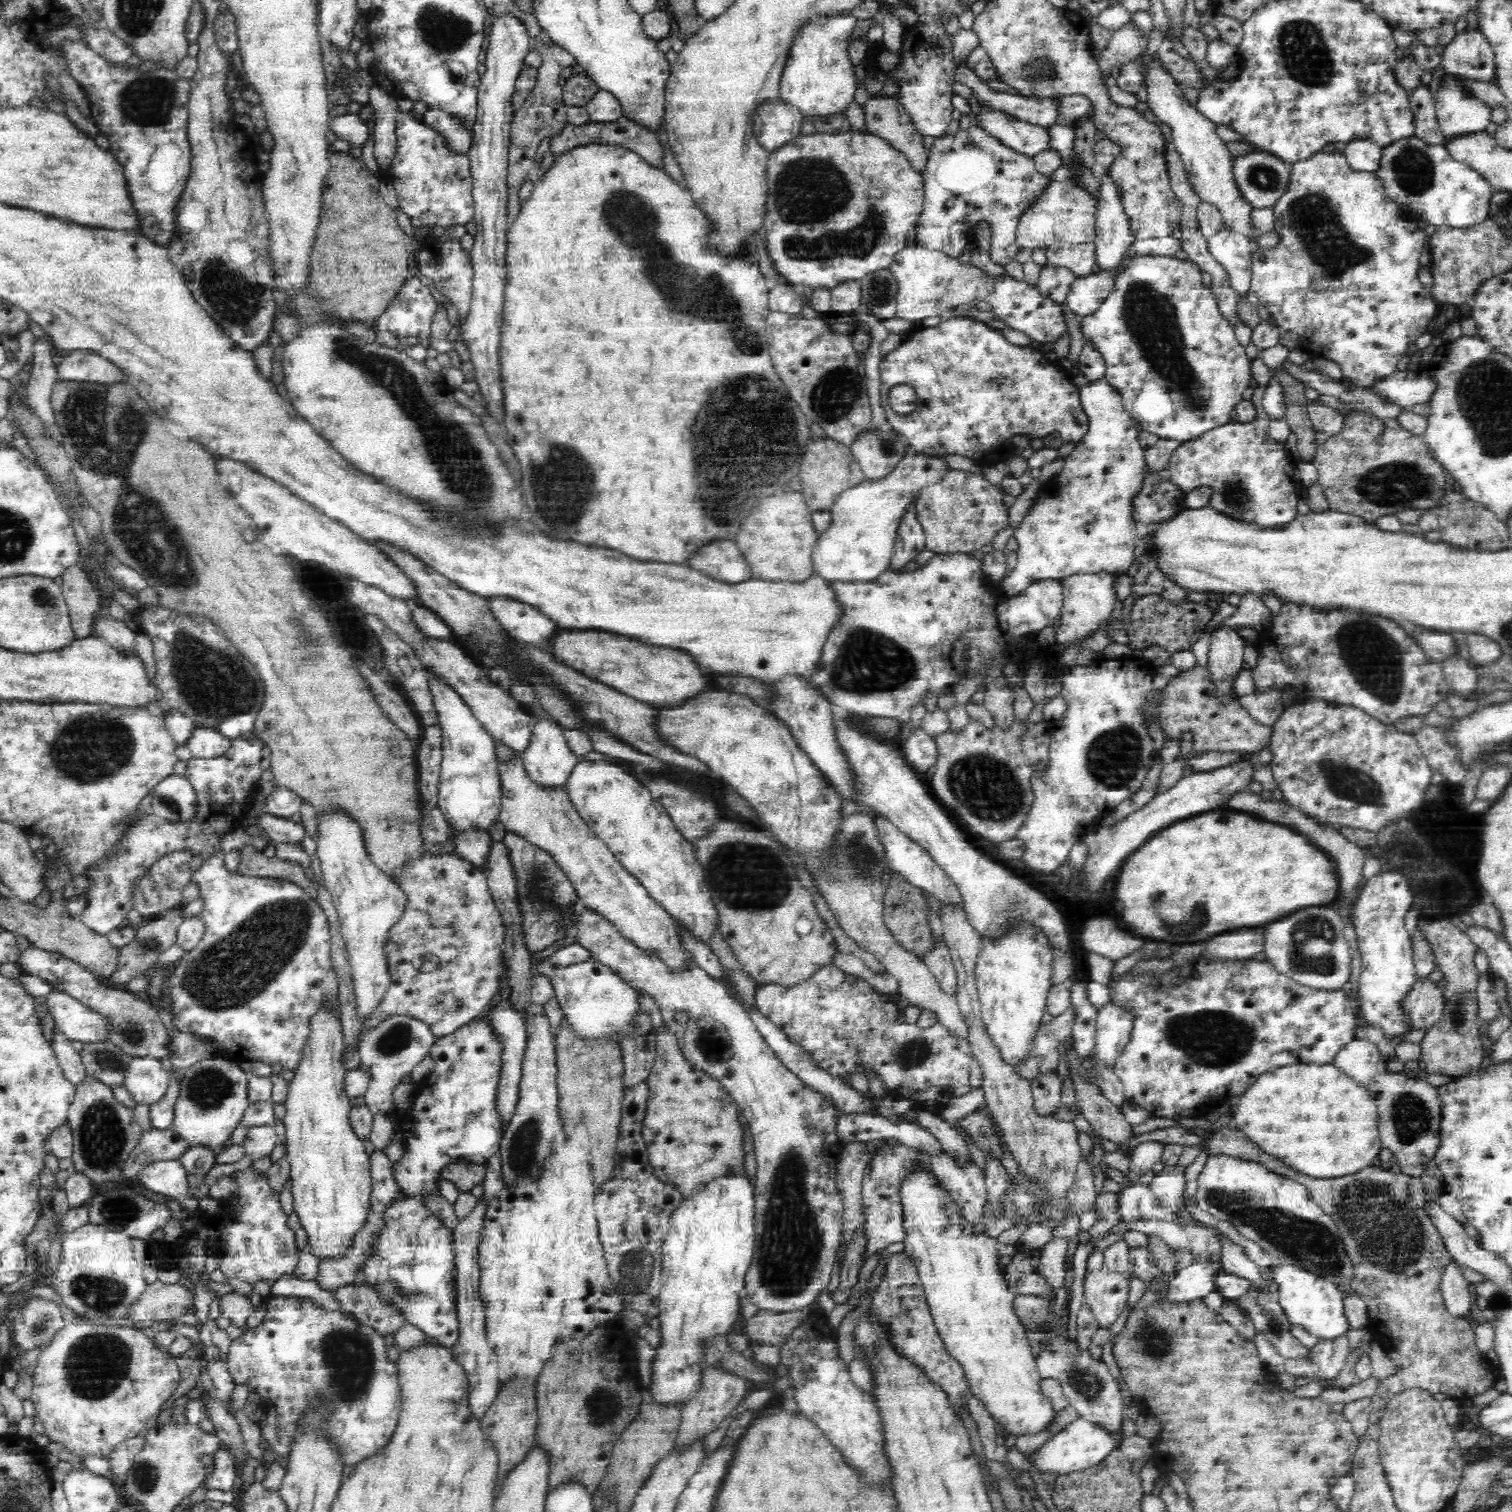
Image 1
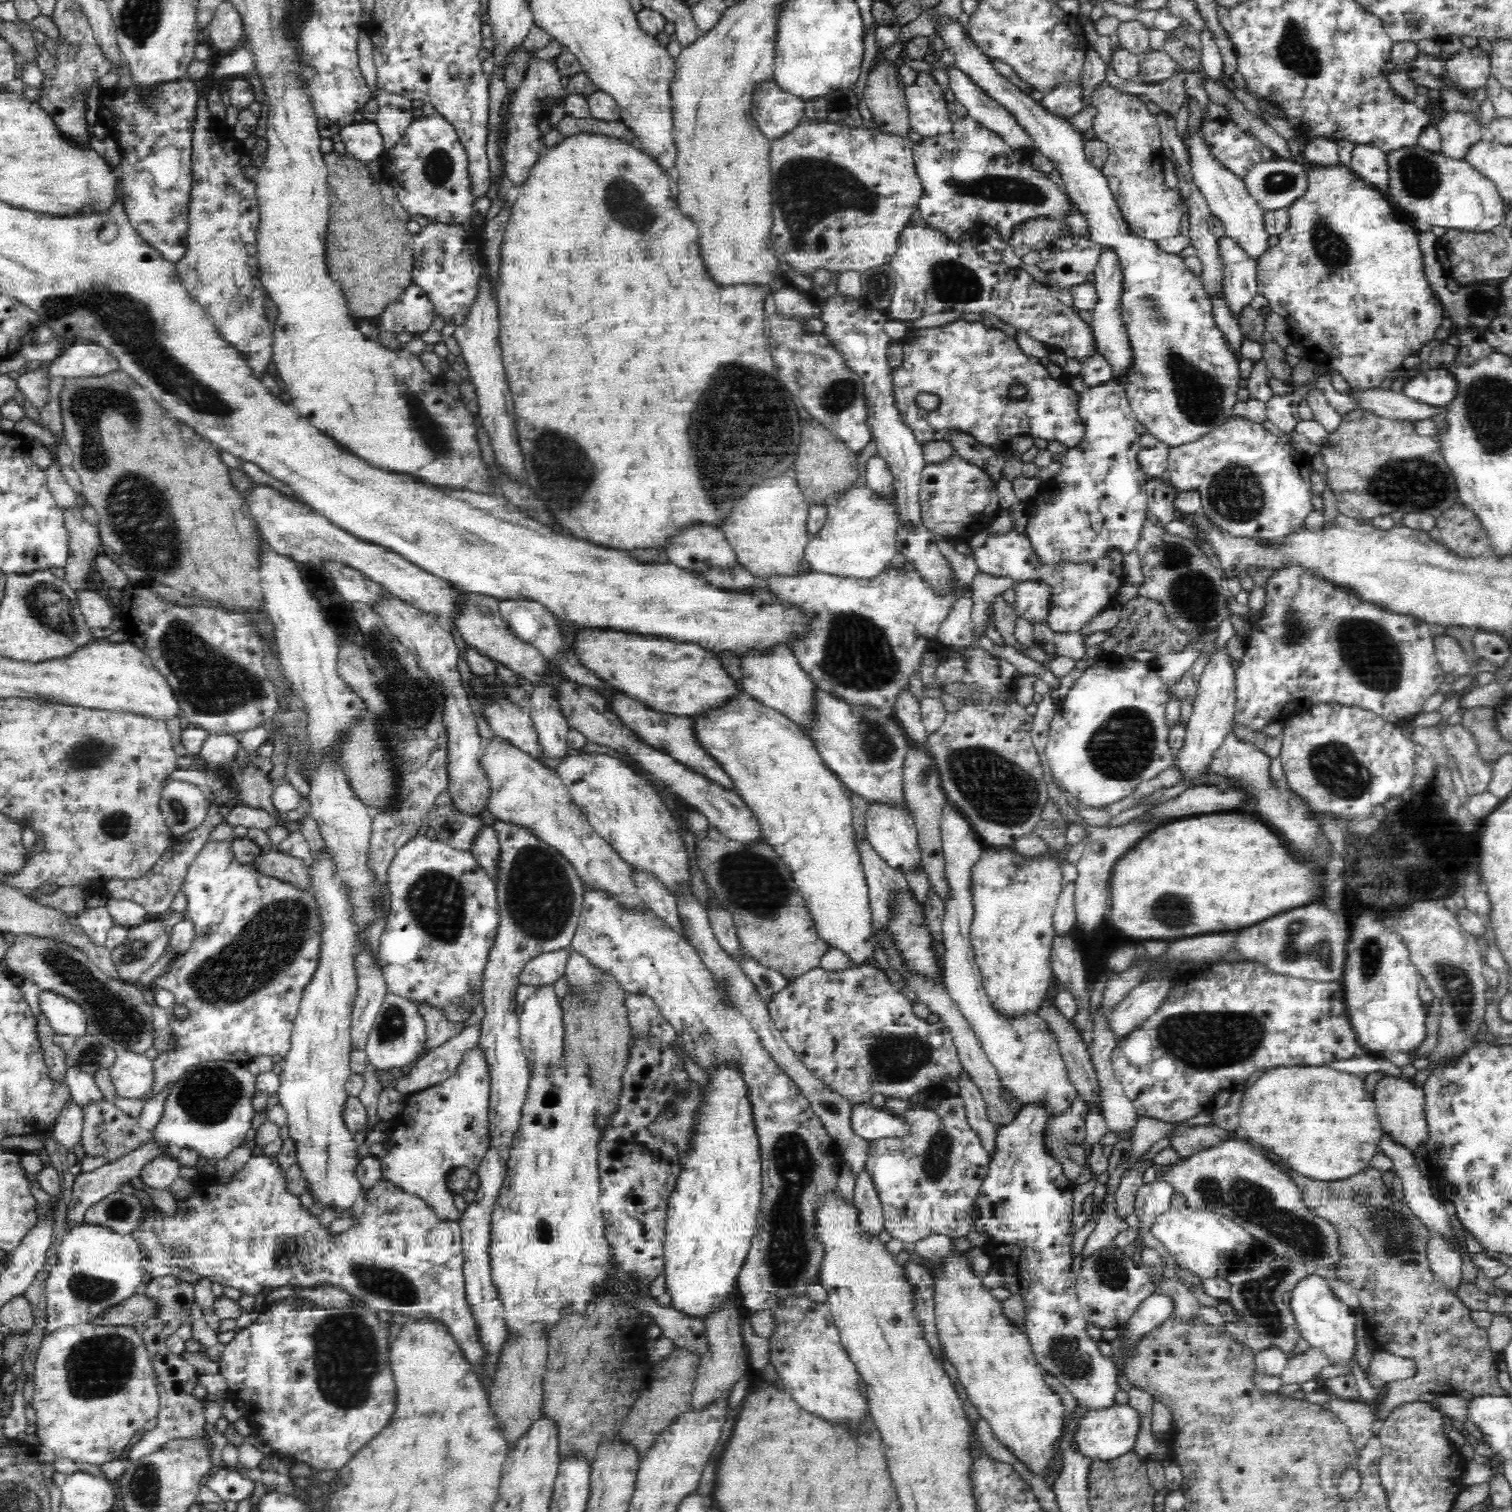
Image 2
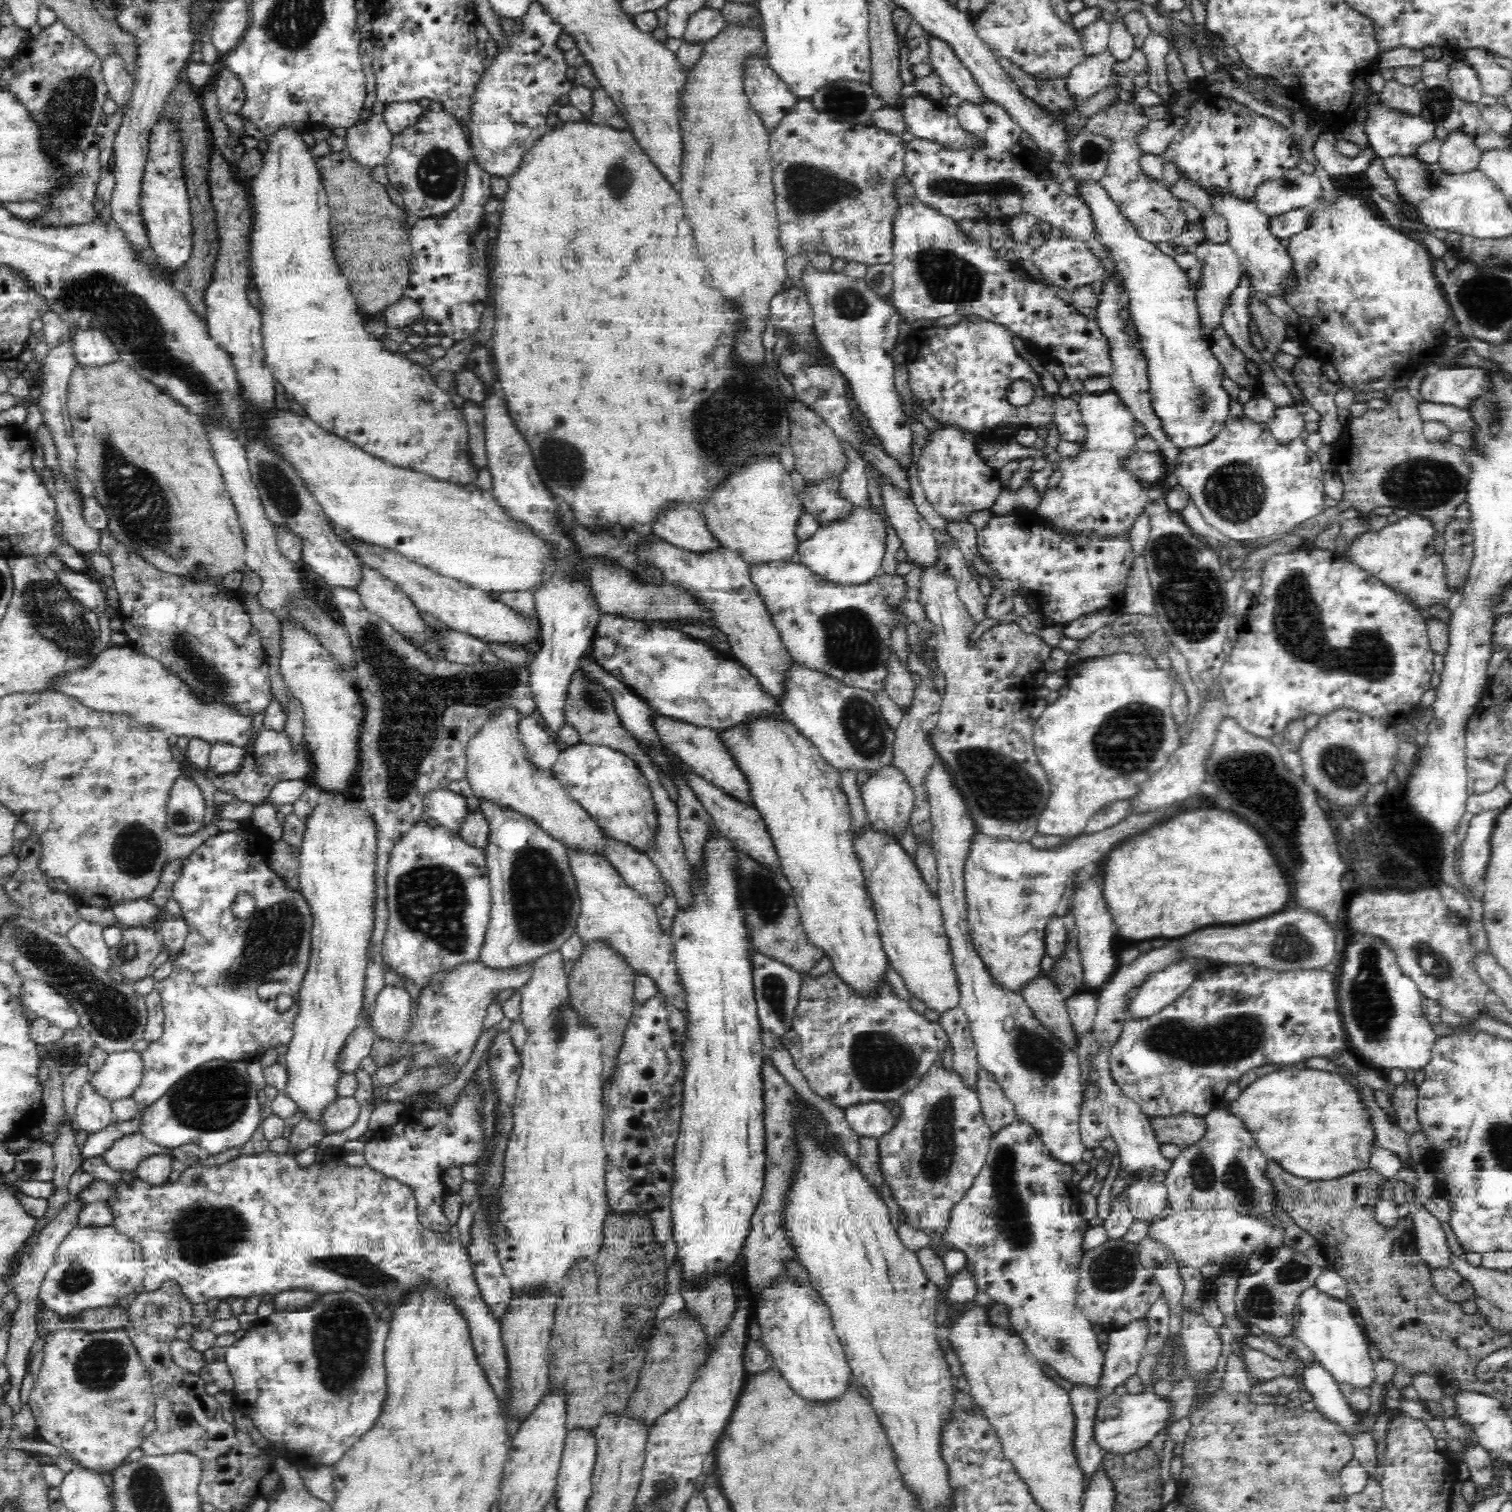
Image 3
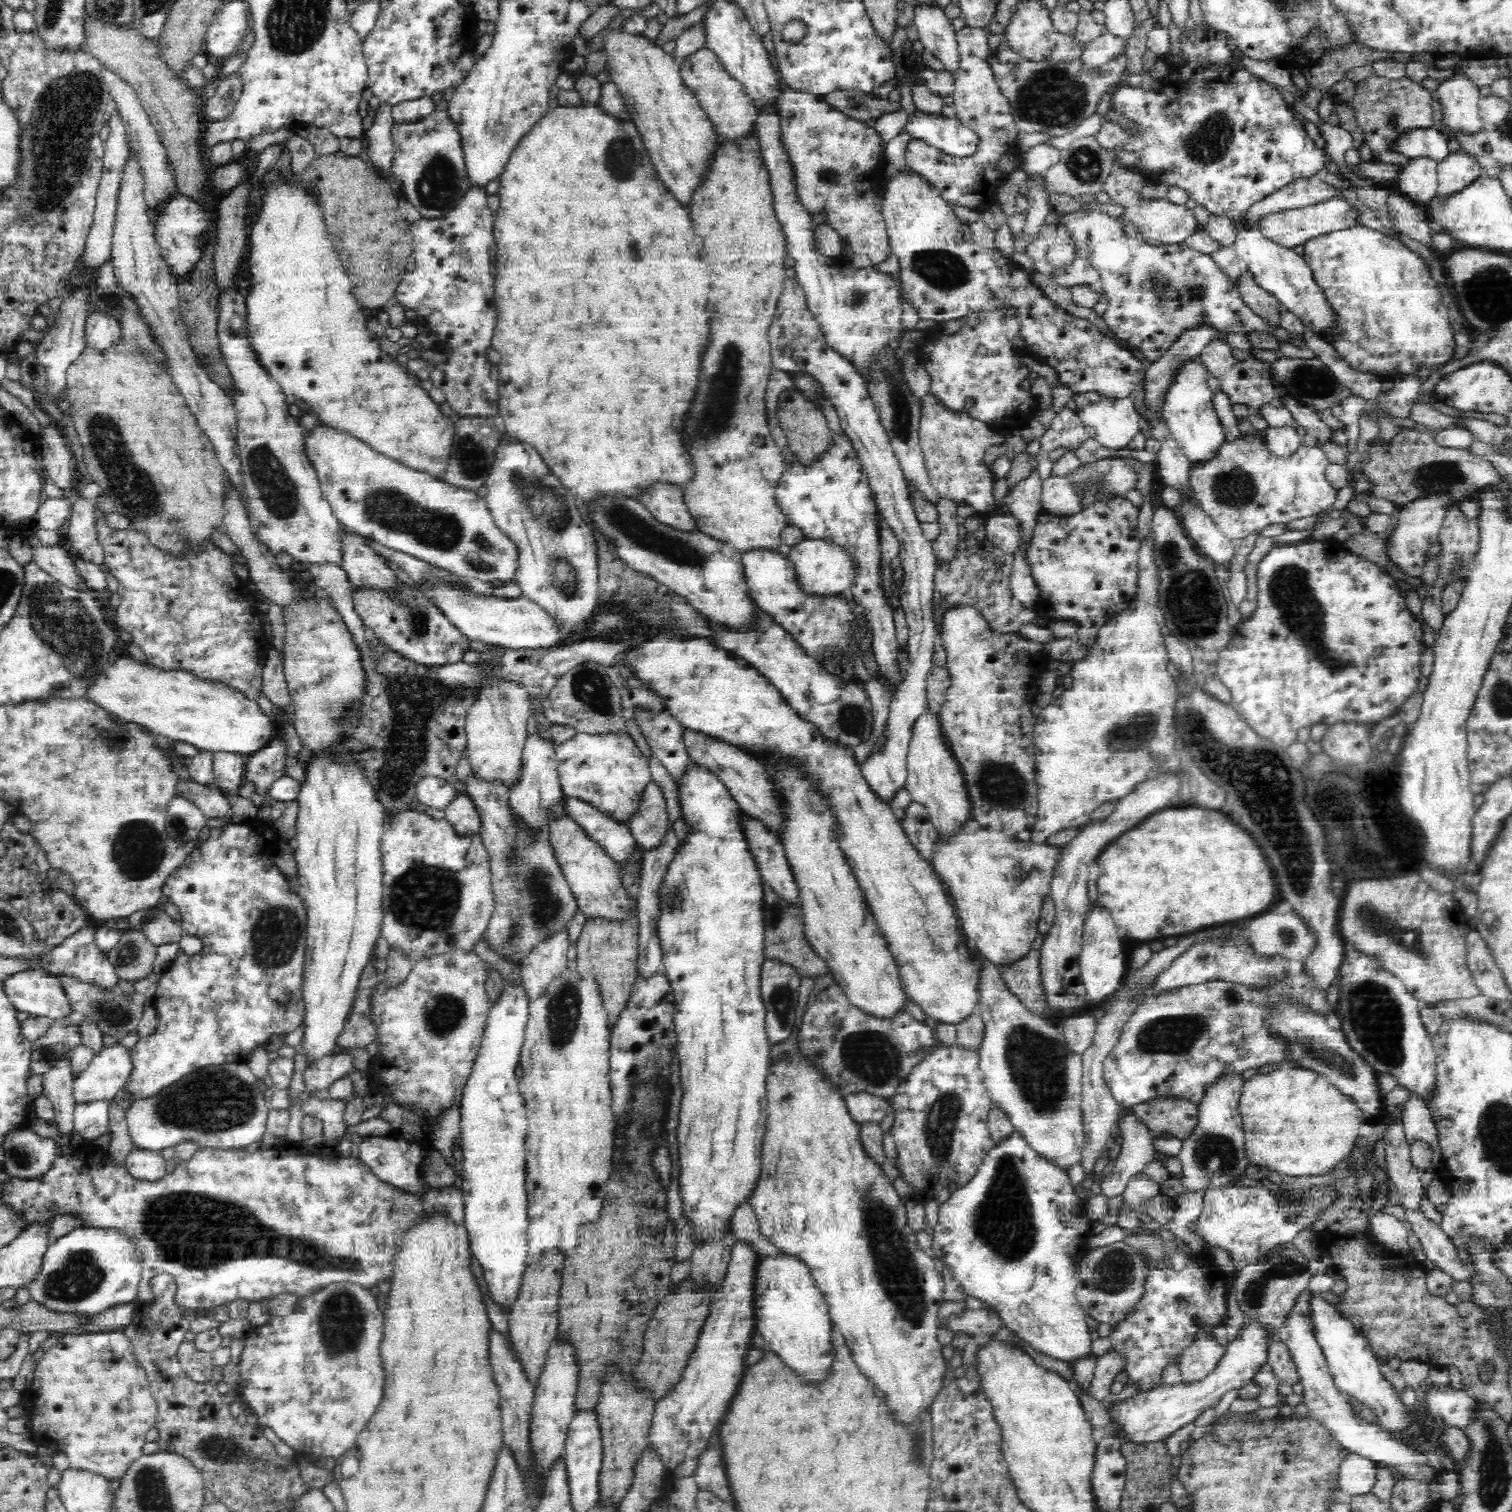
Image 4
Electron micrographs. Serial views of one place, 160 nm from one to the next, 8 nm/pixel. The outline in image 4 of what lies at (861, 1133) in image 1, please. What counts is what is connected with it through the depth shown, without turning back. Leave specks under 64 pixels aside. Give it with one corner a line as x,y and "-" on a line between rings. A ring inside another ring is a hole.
855,1092
845,1096
850,1115
863,1122
881,1122
888,1110
887,1099
866,1092

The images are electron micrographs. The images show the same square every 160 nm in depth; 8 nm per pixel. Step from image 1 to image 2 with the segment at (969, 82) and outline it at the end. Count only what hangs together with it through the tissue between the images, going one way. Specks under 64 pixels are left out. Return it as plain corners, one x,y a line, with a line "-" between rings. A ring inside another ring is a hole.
1082,76
1075,81
1064,81
1050,92
1044,94
1040,101
1048,111
1067,119
1080,112
1085,106
1084,79

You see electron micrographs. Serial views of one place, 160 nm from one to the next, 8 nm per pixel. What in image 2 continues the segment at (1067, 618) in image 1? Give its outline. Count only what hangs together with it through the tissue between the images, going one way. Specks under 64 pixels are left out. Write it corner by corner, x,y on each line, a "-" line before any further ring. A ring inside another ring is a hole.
1008,529
990,533
983,546
973,552
978,570
1000,578
1009,578
1016,583
1041,582
1051,590
1049,609
1045,622
1055,632
1078,632
1095,614
1108,609
1108,606
1118,599
1118,588
1125,583
1123,573
1124,553
1120,549
1108,549
1103,557
1093,561
1062,561
1061,563
1046,563
1036,553
1032,541
1026,532

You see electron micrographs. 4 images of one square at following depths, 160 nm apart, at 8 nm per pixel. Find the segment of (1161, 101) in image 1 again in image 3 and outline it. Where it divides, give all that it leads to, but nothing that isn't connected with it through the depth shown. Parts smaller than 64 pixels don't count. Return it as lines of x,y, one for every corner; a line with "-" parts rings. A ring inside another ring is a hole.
1214,194
1211,200
1213,212
1220,213
1228,223
1228,244
1238,255
1253,290
1263,296
1280,296
1284,299
1288,292
1298,288
1298,271
1294,269
1294,261
1288,249
1280,245
1280,240
1271,233
1269,217
1257,209
1256,203
1238,200
1231,194

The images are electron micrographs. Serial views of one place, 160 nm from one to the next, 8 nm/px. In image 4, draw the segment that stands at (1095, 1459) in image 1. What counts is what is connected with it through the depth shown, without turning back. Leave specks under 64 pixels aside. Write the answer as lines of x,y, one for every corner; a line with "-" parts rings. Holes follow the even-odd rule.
1246,1320
1236,1338
1226,1344
1224,1356
1210,1374
1198,1382
1179,1383
1174,1386
1163,1384
1144,1395
1115,1402
1110,1408
1112,1422
1118,1424
1124,1440
1136,1443
1164,1441
1178,1428
1194,1422
1202,1412
1214,1408
1228,1392
1238,1391
1253,1384
1260,1368
1268,1363
1273,1330
1260,1320

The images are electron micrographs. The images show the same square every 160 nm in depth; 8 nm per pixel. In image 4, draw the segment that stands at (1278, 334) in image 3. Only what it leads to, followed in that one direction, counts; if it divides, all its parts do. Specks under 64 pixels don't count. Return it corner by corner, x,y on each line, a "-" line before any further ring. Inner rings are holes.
1246,268
1245,272
1240,273
1235,283
1242,300
1252,311
1258,313
1260,317
1264,317
1270,325
1276,325
1276,327
1280,325
1279,300
1272,293
1256,284
1256,279
1248,271
1248,268

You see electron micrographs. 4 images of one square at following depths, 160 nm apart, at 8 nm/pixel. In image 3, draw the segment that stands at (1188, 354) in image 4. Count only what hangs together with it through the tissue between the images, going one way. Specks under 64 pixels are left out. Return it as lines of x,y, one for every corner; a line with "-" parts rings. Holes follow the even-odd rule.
1206,240
1206,242
1198,244
1198,246
1192,250
1194,254
1198,255
1198,257
1204,261
1202,282
1200,282
1200,290
1195,294
1195,303
1200,336
1203,340
1210,340
1211,332
1214,332
1218,326
1221,326
1225,308
1225,298
1230,296
1231,292
1234,292
1234,290
1238,288
1238,284
1240,284
1244,272
1238,255
1228,243
1214,244

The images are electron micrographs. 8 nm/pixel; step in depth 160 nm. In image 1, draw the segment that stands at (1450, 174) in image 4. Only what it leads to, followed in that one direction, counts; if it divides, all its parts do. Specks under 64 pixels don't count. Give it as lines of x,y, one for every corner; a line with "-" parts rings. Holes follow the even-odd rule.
1444,75
1434,98
1437,121
1444,137
1443,144
1460,136
1484,132
1491,122
1489,114
1492,108
1465,94
1461,89
1463,84
1462,80

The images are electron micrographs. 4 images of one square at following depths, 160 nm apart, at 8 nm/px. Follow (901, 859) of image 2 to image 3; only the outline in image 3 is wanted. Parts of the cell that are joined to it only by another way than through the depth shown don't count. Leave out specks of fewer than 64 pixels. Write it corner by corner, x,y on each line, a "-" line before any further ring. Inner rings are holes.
892,763
882,765
873,772
873,775
869,775
860,785
860,788
870,825
874,825
879,830
885,830
887,833
892,833
895,838
899,839
900,832
906,828
911,820
915,800
914,789
912,789
912,785
908,784
904,772

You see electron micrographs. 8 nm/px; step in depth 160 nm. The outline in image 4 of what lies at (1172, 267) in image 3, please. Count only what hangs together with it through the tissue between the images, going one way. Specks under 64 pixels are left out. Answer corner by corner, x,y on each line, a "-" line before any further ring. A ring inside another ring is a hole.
1192,362
1181,369
1176,383
1164,400
1163,422
1174,439
1176,446
1189,460
1191,468
1214,460
1225,442
1224,431
1212,408
1212,390
1207,386
1207,372
1202,363

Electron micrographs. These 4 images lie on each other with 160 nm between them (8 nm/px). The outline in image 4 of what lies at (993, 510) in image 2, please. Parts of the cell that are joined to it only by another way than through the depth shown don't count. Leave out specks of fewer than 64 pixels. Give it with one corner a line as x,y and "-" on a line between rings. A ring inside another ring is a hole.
926,394
920,400
919,443
924,453
924,464
933,488
940,500
966,503
980,515
987,515
997,505
993,495
995,479
984,462
987,446
1005,443
1005,435
992,431
988,424
971,418
965,412
948,408
940,397

